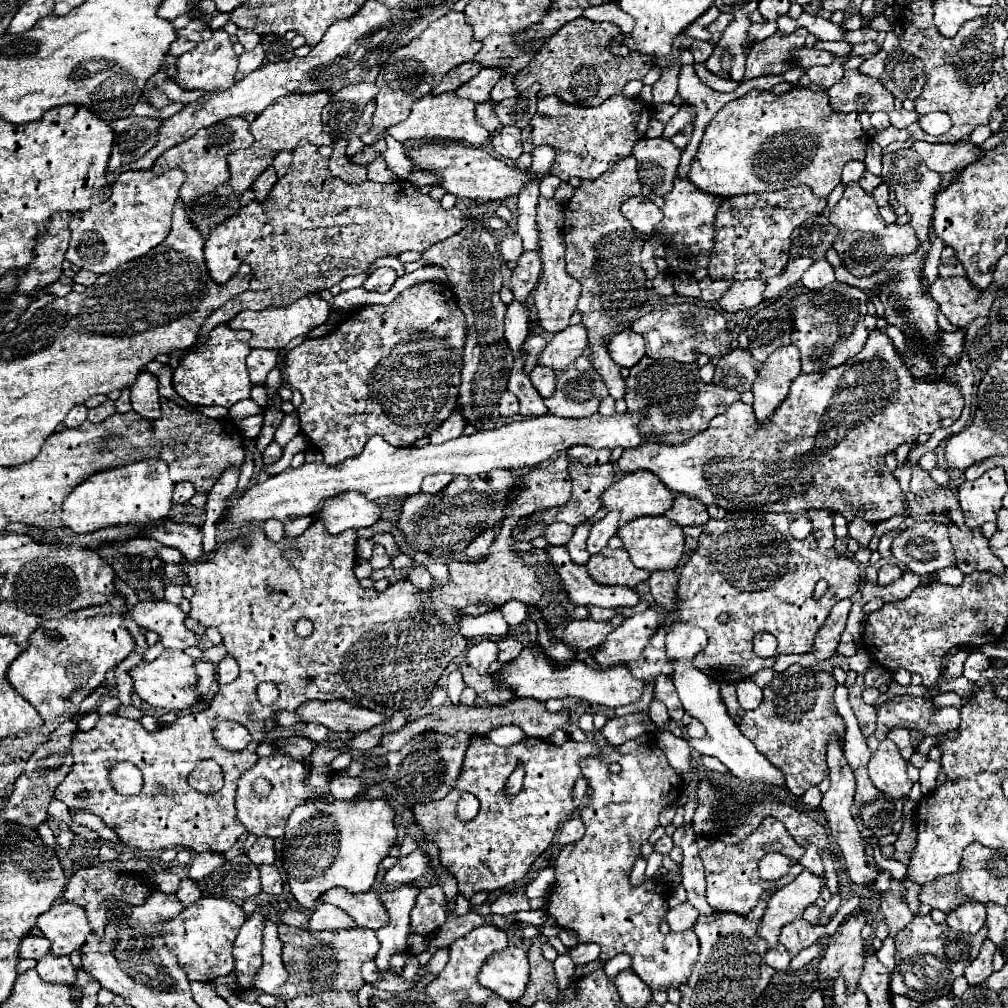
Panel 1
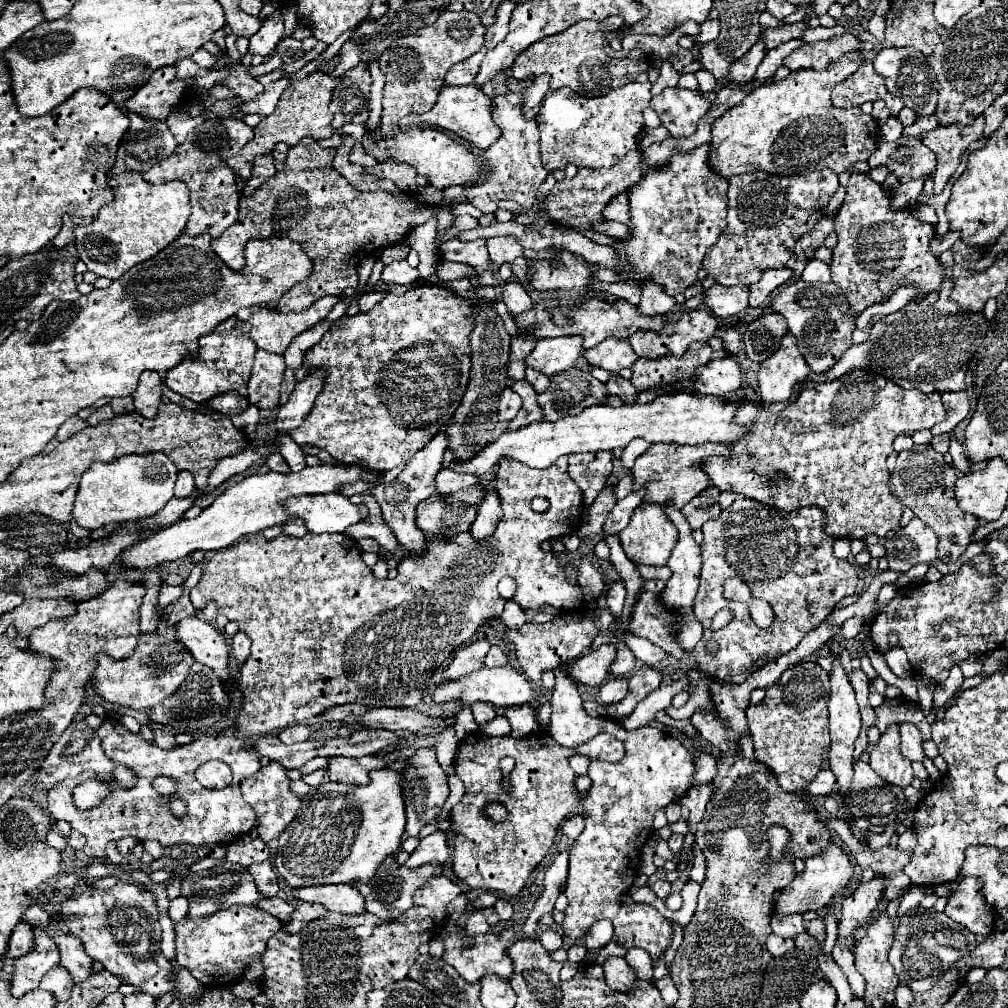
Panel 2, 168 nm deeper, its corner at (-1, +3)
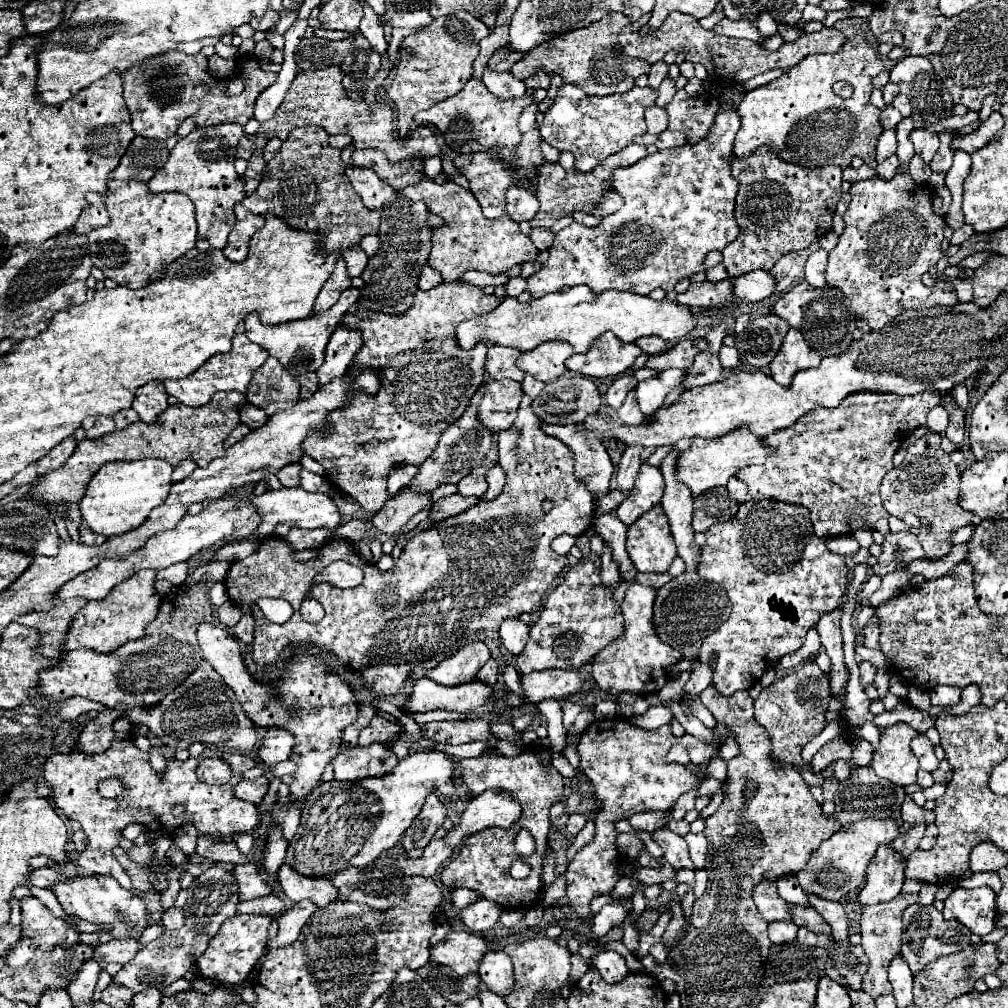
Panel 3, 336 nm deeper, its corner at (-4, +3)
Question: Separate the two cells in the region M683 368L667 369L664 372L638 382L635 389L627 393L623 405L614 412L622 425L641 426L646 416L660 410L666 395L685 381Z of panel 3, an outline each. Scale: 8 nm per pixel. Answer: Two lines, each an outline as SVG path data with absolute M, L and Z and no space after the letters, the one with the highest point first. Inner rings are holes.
M683 368L667 369L664 372L638 382L635 387L635 397L639 410L644 416L650 416L660 410L666 395L685 381Z
M634 389L627 393L623 405L614 412L614 416L619 423L627 426L641 426L647 422L646 416L639 410Z

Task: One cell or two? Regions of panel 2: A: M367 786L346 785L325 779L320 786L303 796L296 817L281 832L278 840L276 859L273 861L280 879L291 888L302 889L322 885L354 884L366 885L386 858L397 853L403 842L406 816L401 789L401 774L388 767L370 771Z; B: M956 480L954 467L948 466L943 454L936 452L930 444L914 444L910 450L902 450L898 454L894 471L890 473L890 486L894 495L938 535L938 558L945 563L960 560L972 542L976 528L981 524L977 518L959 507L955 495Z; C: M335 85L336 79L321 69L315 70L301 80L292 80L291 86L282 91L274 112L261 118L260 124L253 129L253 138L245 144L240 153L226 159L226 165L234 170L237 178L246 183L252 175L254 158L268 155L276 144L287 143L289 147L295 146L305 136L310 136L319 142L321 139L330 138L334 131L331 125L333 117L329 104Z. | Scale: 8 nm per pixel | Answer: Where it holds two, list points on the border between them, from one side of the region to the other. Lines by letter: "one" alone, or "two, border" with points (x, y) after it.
A: one
B: one
C: one

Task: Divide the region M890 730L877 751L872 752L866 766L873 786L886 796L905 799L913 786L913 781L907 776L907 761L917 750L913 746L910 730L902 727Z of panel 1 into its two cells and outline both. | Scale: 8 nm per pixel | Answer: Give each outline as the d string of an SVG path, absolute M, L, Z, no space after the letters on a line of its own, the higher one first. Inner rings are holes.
M895 727L890 730L886 738L891 739L897 745L905 761L910 761L913 754L917 751L913 746L910 730L902 727Z
M891 739L881 740L866 766L873 786L886 796L905 799L910 793L913 781L907 776L907 761Z

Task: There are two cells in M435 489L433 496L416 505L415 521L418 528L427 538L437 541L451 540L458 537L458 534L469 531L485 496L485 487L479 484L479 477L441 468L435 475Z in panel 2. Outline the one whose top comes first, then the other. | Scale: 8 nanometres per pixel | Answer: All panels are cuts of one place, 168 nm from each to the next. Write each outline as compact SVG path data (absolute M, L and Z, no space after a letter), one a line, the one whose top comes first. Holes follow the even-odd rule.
M441 468L435 475L435 489L437 494L451 495L463 489L469 489L479 483L479 477L472 474L458 473L455 470Z
M479 483L451 495L433 494L422 500L415 509L415 521L418 528L430 540L447 541L458 537L458 534L470 530L478 515L478 507L483 502L485 487Z

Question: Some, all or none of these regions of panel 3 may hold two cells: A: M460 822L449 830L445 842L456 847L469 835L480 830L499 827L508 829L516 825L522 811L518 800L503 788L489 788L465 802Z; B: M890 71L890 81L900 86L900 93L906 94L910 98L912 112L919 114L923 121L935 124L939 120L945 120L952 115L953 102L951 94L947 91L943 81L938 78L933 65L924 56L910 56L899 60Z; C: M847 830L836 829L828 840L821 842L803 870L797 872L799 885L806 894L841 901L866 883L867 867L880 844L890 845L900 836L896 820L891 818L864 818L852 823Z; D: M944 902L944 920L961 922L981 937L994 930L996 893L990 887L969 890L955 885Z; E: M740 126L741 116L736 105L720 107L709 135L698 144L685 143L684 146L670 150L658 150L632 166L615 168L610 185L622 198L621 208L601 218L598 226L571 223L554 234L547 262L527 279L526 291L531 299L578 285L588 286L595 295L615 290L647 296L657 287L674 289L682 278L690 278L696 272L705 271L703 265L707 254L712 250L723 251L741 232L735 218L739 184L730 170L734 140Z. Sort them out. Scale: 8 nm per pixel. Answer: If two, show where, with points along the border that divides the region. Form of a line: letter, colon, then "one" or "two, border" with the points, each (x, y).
A: one
B: one
C: one
D: one
E: one

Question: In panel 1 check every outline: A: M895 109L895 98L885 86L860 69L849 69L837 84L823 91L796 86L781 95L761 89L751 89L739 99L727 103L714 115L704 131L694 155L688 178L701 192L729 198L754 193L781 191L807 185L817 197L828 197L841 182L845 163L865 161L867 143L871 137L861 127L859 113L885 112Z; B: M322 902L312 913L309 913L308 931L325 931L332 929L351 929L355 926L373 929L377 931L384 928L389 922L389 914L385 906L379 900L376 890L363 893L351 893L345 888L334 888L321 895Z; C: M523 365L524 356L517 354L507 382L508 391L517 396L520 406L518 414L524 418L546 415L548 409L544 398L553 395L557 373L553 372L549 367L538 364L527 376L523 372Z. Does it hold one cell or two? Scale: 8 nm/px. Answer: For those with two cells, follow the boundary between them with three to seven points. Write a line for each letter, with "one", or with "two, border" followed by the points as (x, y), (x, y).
A: two, border (826, 90), (827, 100), (833, 109), (840, 112), (854, 111), (858, 113)
B: two, border (322, 902), (330, 903), (343, 910), (356, 925)
C: two, border (529, 376), (534, 388), (544, 397)

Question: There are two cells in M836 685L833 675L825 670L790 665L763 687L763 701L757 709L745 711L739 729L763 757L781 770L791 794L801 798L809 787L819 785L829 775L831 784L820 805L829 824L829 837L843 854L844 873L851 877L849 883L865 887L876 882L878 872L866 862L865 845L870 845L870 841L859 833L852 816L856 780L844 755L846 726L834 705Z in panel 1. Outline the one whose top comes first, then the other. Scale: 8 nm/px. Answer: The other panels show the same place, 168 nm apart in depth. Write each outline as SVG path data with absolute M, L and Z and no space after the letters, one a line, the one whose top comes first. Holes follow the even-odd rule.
M790 665L787 670L773 677L771 683L763 687L763 701L757 709L745 711L741 719L741 733L755 745L757 751L766 757L768 761L781 770L784 776L784 784L788 792L800 797L809 787L819 785L827 776L826 748L832 736L843 737L846 730L845 721L839 716L834 705L834 691L837 682L831 673L822 670L813 671L810 667Z
M832 736L826 748L826 763L830 787L827 793L824 793L821 802L822 810L825 812L825 817L828 821L829 837L838 845L839 850L844 858L844 873L849 873L849 883L857 884L858 886L868 886L870 883L876 882L878 872L866 862L865 845L870 845L870 841L864 839L859 833L857 824L852 816L852 805L854 803L854 794L856 791L856 780L854 770L851 769L845 755L843 737Z

